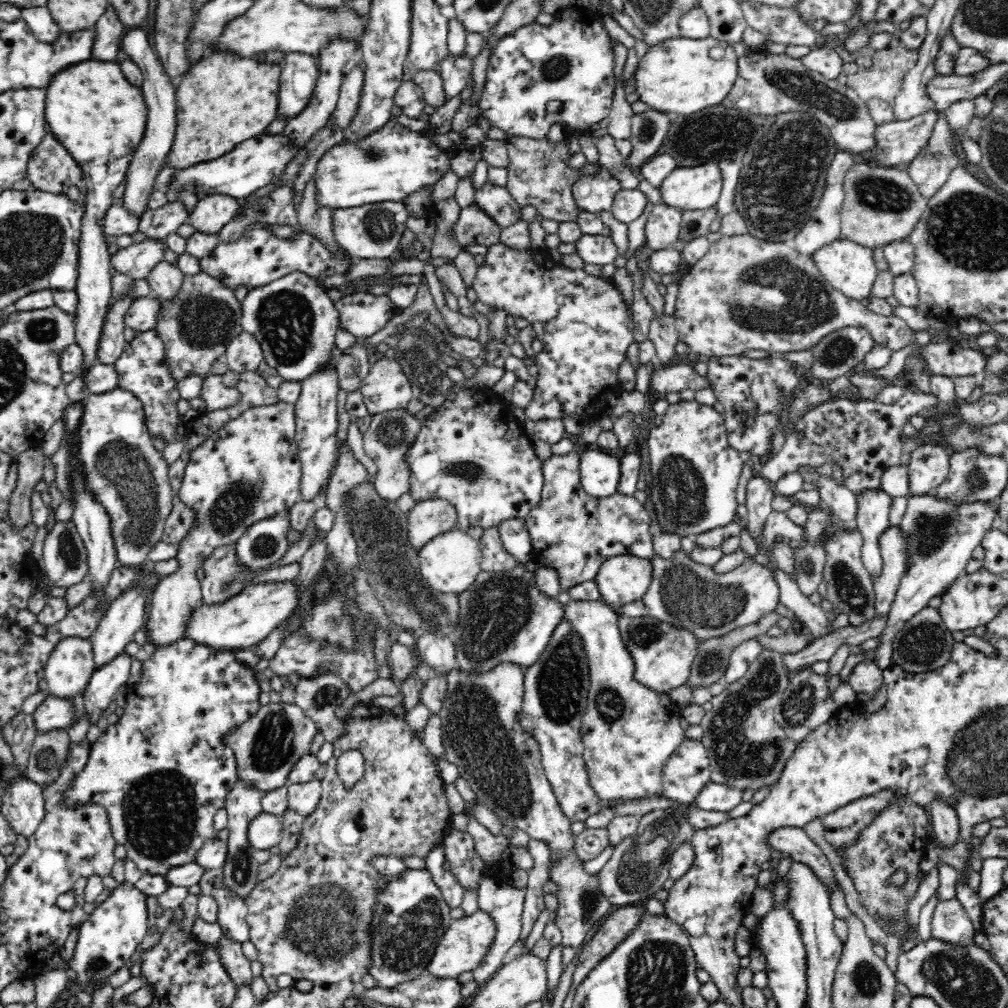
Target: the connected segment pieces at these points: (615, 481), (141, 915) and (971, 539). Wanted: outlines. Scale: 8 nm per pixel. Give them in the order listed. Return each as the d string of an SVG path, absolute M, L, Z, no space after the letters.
M588 450L579 455L581 488L599 500L616 493L621 476L619 454Z
M120 882L106 901L90 913L89 920L80 928L78 946L71 964L78 980L100 984L129 962L147 934L148 916L148 896L134 884Z
M938 488L924 494L911 494L907 497L904 516L897 525L907 538L908 564L898 582L896 596L886 616L886 628L878 634L878 646L874 648L871 662L886 672L893 664L892 653L895 636L904 625L922 608L928 607L933 596L943 595L960 575L966 574L966 565L974 550L981 546L984 536L993 528L998 509L993 501L954 502L937 495Z

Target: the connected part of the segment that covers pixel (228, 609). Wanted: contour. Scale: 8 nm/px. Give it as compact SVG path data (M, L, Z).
M295 579L250 583L222 604L201 604L195 608L187 626L187 637L217 650L253 648L296 612L300 597L301 588Z

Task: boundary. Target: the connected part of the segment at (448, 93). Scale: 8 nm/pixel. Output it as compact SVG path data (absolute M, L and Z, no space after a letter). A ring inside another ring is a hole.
M448 56L442 64L440 64L439 76L442 77L442 85L444 85L444 103L460 96L460 93L468 84L468 78L473 73L473 64L468 60L468 56L455 58Z

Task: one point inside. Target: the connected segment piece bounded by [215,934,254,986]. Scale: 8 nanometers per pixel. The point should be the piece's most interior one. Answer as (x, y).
(230, 953)

